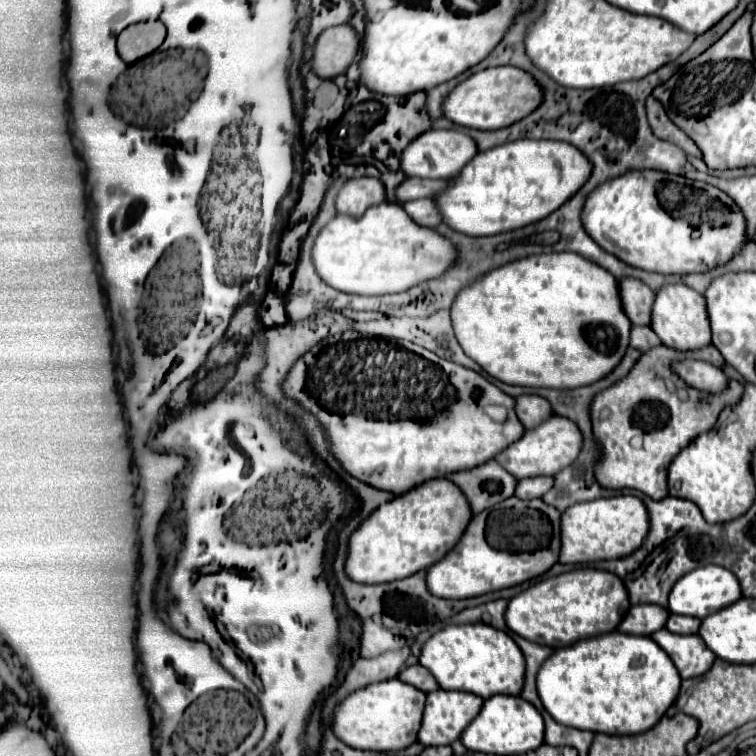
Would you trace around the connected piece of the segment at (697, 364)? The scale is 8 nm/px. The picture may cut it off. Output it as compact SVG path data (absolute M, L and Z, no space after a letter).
M694 359L674 361L672 369L690 387L700 387L704 391L720 391L720 387L724 387L724 383L728 381L720 367L706 361L694 361Z

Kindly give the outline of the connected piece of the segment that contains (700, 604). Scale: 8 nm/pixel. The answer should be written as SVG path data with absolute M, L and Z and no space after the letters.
M704 565L704 567L698 567L694 571L682 575L674 583L674 587L670 591L668 607L672 613L704 619L704 615L712 615L712 611L718 611L720 607L726 607L728 603L736 603L738 597L742 597L742 591L740 591L740 583L732 571L728 571L726 567L720 567L720 565Z

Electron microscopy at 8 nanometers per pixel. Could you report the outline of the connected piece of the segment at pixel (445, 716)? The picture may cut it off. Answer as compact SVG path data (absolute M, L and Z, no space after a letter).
M436 689L428 693L418 741L422 745L450 745L478 715L484 699L466 691Z

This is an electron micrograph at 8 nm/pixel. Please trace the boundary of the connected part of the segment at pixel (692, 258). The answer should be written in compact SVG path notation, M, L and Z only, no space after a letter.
M634 169L590 191L582 209L582 225L604 251L632 267L664 275L708 271L740 251L746 241L744 217L728 195L708 183L702 183L702 205L694 207L692 199L694 195L678 183L678 177L656 169Z

